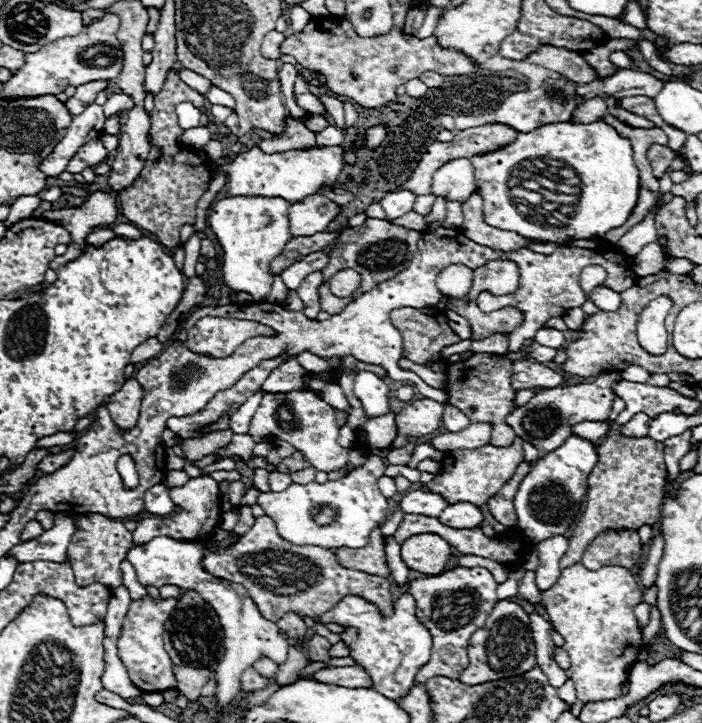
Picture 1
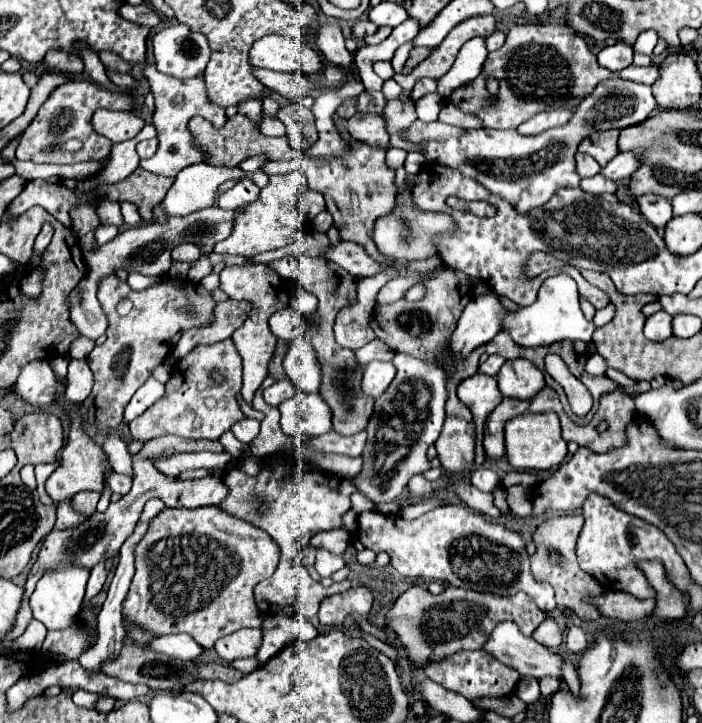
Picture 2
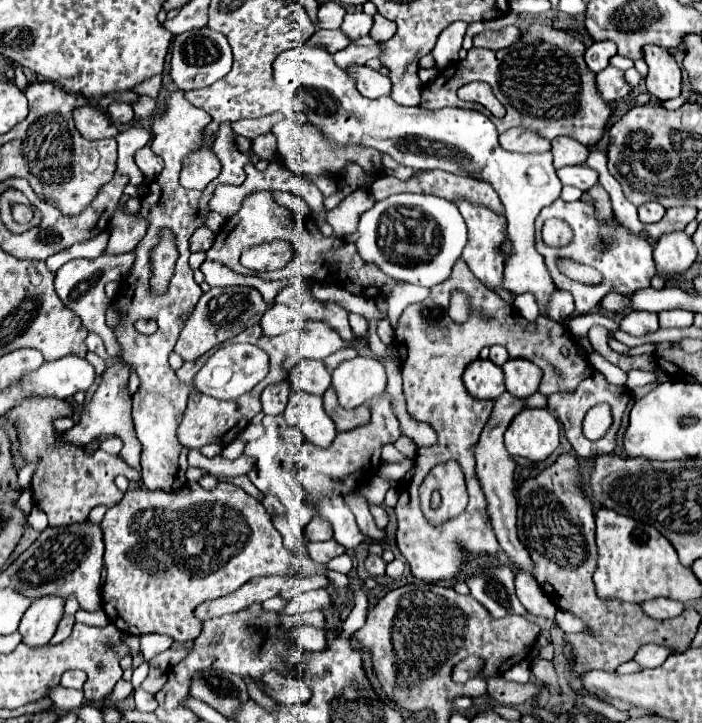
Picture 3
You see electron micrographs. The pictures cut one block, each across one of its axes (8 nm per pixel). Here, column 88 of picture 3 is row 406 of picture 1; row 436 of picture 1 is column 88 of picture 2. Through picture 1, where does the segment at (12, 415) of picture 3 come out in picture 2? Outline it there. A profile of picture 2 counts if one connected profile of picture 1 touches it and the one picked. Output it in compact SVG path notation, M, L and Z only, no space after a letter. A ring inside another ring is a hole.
M78 492L78 494L72 496L72 502L74 502L78 512L84 512L84 514L90 516L90 514L96 512L98 498L100 498L100 494L96 494L96 492Z

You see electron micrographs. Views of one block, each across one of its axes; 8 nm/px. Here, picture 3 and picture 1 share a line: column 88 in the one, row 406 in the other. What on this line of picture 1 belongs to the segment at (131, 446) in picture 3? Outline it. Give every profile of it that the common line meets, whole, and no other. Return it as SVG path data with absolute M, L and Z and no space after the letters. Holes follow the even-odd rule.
M429 398L412 400L396 412L396 436L422 438L442 425L444 405Z

